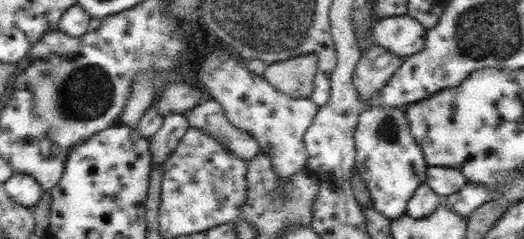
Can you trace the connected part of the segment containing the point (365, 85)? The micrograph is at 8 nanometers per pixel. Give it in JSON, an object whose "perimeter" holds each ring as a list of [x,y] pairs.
{"perimeter":[[[374,43],[364,52],[356,63],[352,83],[358,91],[360,100],[370,100],[387,86],[386,83],[401,68],[403,58]]]}

